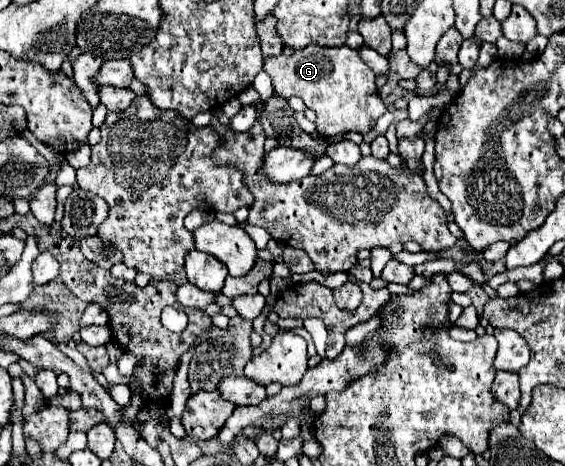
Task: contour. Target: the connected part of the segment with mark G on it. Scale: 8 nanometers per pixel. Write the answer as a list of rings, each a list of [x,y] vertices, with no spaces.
[[[309,44],[303,50],[295,50],[291,56],[279,54],[279,56],[273,56],[273,58],[265,58],[263,70],[271,76],[273,88],[279,96],[299,96],[305,102],[305,106],[317,114],[317,124],[315,126],[317,126],[319,136],[323,136],[323,138],[337,136],[337,134],[349,132],[349,130],[365,136],[371,130],[371,122],[377,120],[387,110],[383,100],[379,98],[373,70],[361,60],[359,50],[353,50],[349,46],[325,48],[325,46]]]

